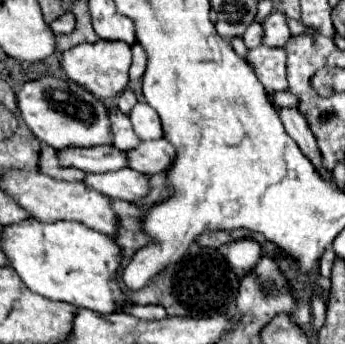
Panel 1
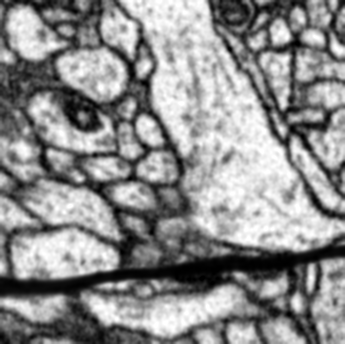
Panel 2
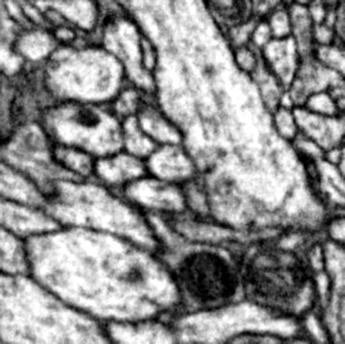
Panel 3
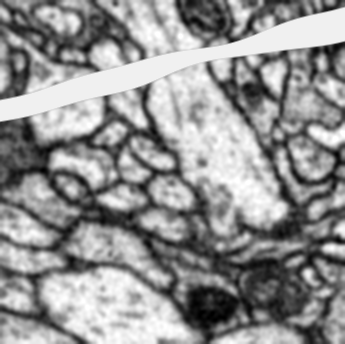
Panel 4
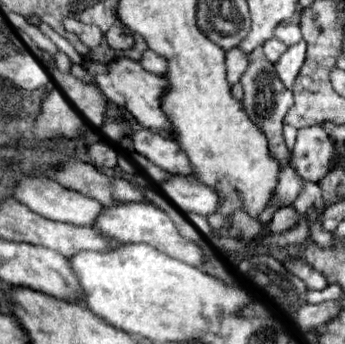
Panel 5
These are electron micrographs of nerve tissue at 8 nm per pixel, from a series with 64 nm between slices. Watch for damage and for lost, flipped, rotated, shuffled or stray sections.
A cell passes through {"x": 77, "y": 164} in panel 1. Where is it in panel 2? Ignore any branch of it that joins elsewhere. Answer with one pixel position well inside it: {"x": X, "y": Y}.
{"x": 102, "y": 171}

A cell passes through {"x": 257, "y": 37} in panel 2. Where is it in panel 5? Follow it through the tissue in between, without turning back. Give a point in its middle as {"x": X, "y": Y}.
{"x": 273, "y": 49}

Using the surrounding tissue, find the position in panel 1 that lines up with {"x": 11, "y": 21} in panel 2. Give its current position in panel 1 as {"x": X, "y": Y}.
{"x": 9, "y": 23}

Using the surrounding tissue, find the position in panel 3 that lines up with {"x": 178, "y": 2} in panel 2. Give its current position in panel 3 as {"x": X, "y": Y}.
{"x": 175, "y": 0}

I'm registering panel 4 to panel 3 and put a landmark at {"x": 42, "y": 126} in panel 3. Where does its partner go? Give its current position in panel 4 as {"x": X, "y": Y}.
{"x": 33, "y": 159}

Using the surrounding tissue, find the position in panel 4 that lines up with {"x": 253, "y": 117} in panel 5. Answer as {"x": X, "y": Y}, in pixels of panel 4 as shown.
{"x": 244, "y": 124}

